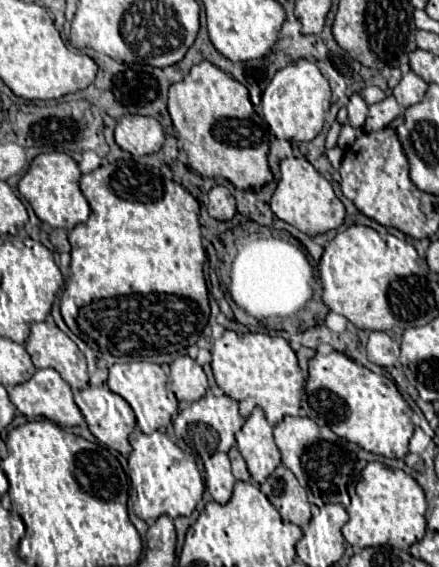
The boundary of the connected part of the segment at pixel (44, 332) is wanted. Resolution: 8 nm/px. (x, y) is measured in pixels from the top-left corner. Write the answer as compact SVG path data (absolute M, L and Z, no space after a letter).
M53 320L31 324L25 348L35 368L55 368L73 390L87 388L89 374L85 356Z

